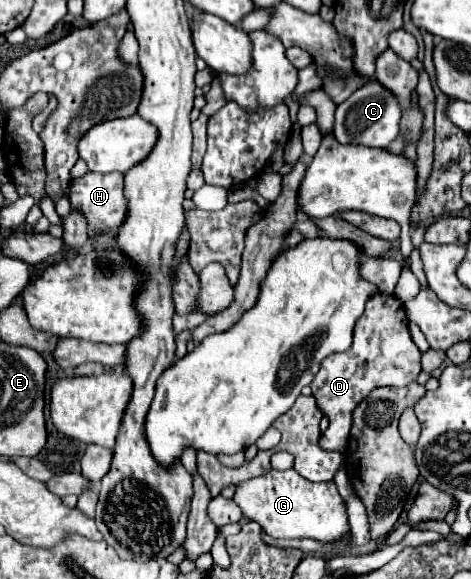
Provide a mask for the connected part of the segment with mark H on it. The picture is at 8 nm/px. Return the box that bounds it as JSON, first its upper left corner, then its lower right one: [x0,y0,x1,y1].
[70,173,128,239]

